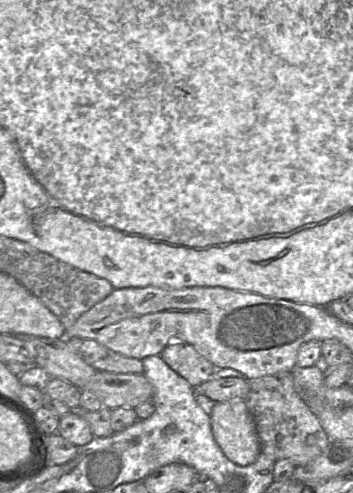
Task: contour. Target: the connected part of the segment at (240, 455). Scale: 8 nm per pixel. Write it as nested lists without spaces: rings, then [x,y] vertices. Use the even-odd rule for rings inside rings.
[[[245,399],[216,402],[210,420],[214,439],[231,462],[248,466],[256,461],[261,445]]]

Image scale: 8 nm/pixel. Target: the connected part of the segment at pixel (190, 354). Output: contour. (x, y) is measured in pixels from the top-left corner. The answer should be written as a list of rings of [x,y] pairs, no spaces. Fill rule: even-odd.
[[[175,340],[165,346],[159,355],[194,388],[214,377],[216,367],[188,342]]]

